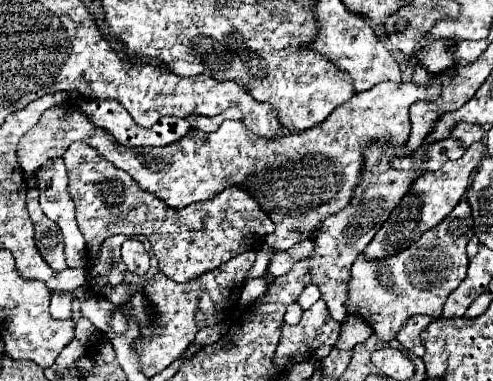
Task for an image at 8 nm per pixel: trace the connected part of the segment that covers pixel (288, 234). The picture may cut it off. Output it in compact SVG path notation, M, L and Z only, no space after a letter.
M431 76L427 86L415 86L413 82L381 82L335 108L331 118L323 124L303 132L263 140L243 122L225 120L217 132L207 134L191 128L187 138L181 138L171 146L147 148L147 156L141 156L141 150L115 144L107 130L93 126L75 104L65 102L45 110L39 122L19 140L17 162L25 174L33 174L47 160L63 156L73 142L81 140L91 144L99 156L125 170L141 190L155 194L169 208L185 208L193 202L217 196L223 188L239 186L259 202L261 210L275 224L275 232L265 238L267 246L273 250L287 250L297 242L313 238L313 230L323 218L337 214L349 204L353 188L361 180L363 150L367 142L385 140L385 150L405 144L411 130L409 106L417 100L435 100L437 96L437 76Z

